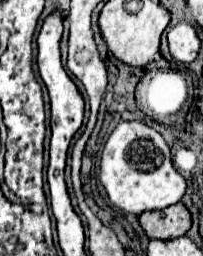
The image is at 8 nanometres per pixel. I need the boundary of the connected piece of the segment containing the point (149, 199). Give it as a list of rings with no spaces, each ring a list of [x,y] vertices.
[[[120,121],[112,131],[102,151],[100,181],[116,207],[136,215],[180,203],[186,193],[186,179],[174,169],[168,143],[156,129],[140,121]]]

